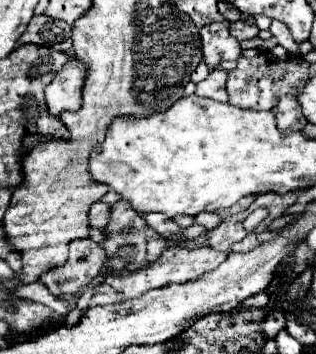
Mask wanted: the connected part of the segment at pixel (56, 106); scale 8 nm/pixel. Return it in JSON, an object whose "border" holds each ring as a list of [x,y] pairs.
{"border":[[[71,52],[71,60],[65,68],[53,78],[53,82],[45,88],[45,100],[49,114],[59,118],[61,112],[77,112],[81,106],[81,88],[85,80],[85,68],[79,60],[75,60]]]}

